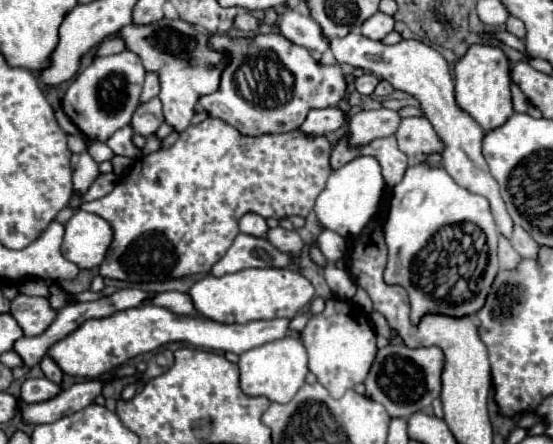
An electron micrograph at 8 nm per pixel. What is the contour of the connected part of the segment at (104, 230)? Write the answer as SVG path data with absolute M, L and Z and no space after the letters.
M79 209L65 223L63 255L79 269L95 269L105 259L105 253L111 245L113 229L111 225L95 213Z

